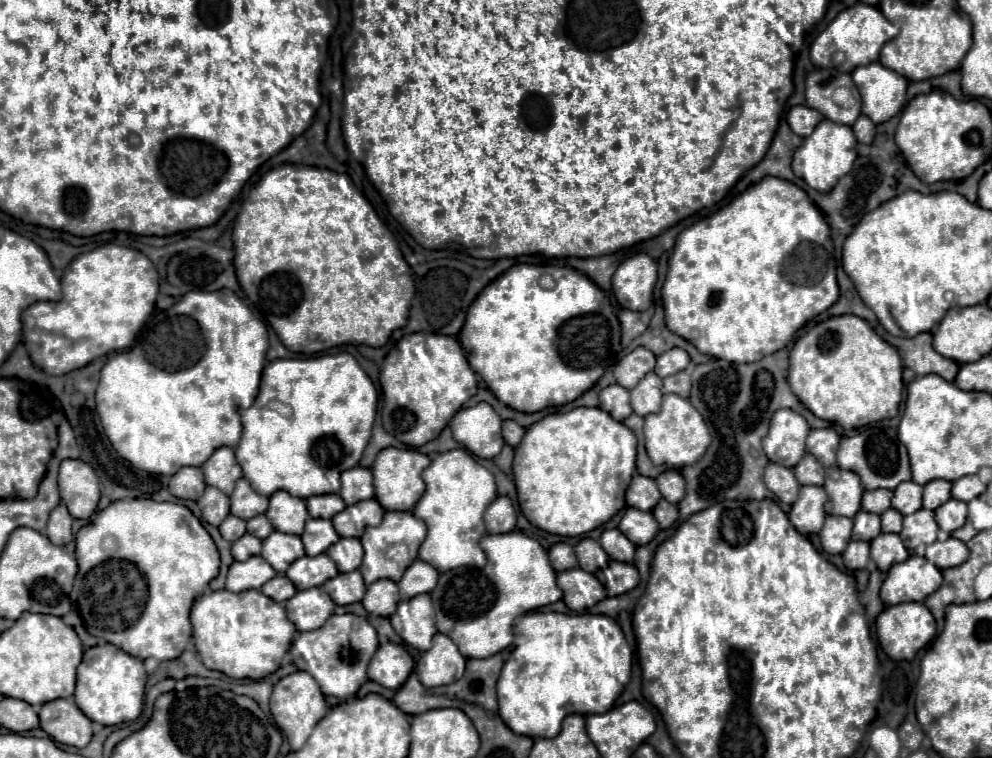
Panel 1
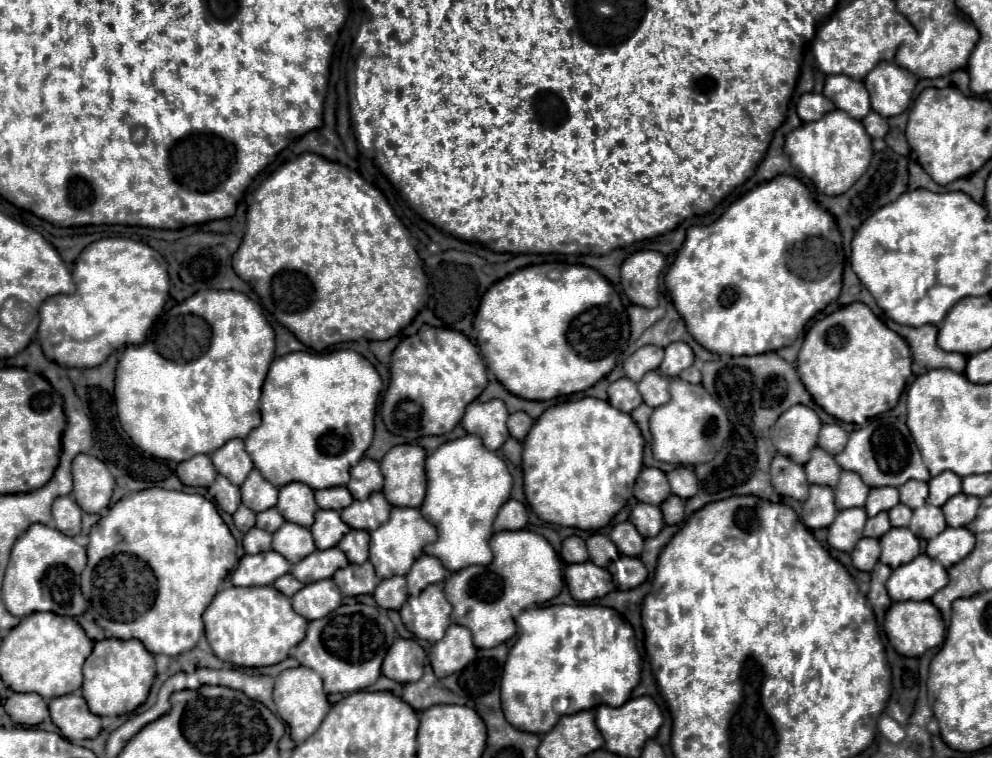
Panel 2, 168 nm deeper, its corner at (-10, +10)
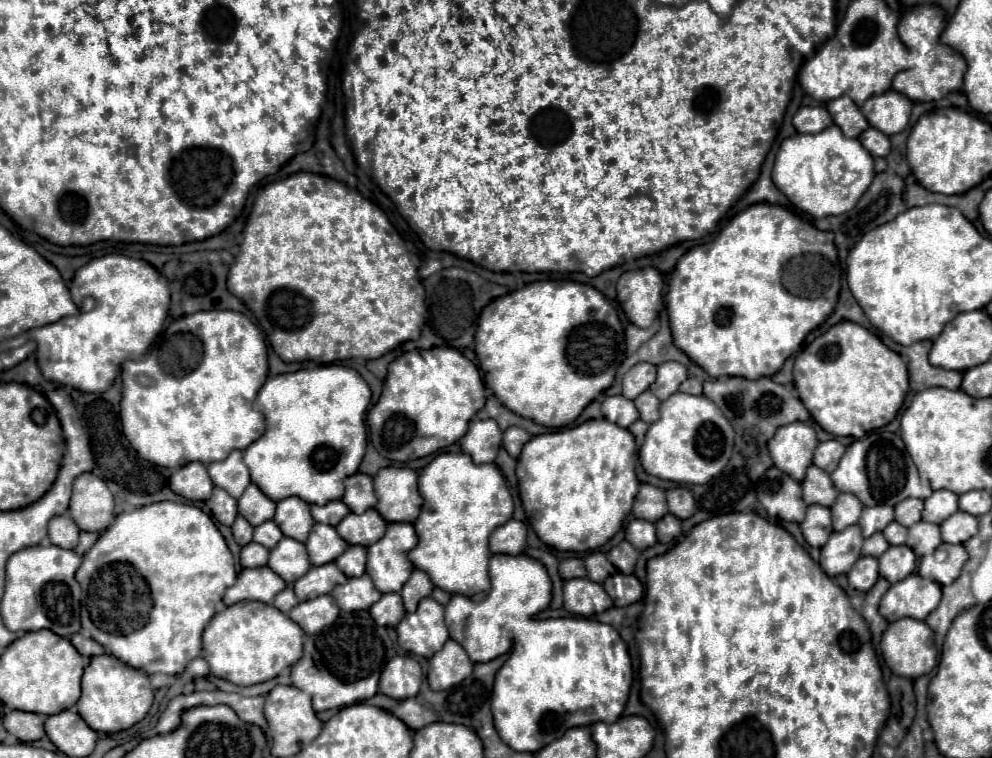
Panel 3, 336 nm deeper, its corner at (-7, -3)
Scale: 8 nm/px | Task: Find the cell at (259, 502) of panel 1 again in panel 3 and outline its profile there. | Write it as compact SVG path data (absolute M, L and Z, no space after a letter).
M253 483L245 489L245 493L239 499L239 515L245 517L253 527L273 519L275 509L277 509L275 501L271 501L267 495L263 495L261 489Z

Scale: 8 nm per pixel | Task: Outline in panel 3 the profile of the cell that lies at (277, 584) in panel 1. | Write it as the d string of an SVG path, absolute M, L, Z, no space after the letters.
M287 585L285 591L281 591L281 595L277 595L277 599L273 601L273 605L275 605L281 613L289 613L297 603L299 603L299 601L297 601L297 597L293 595L293 587L291 587L291 585Z

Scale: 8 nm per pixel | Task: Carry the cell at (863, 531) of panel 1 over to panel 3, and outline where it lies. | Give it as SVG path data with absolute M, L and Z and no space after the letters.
M875 533L875 535L865 539L865 543L863 543L863 555L879 557L879 555L883 555L887 551L887 547L889 547L889 543L885 541L883 533Z

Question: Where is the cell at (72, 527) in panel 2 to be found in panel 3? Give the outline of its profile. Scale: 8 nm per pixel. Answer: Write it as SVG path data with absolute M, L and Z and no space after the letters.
M57 515L49 521L49 539L63 549L75 549L79 543L79 527L69 515Z

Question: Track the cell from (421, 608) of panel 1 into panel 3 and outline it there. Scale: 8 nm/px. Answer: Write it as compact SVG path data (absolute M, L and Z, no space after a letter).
M425 597L413 615L405 615L397 625L399 645L419 657L431 659L449 639L445 609L435 599Z

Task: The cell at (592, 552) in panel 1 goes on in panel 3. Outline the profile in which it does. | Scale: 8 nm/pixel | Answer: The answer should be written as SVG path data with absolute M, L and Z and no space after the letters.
M593 551L585 557L585 567L587 567L587 577L593 579L595 583L603 583L609 575L615 573L615 567L609 563L607 555L599 553L599 551Z

